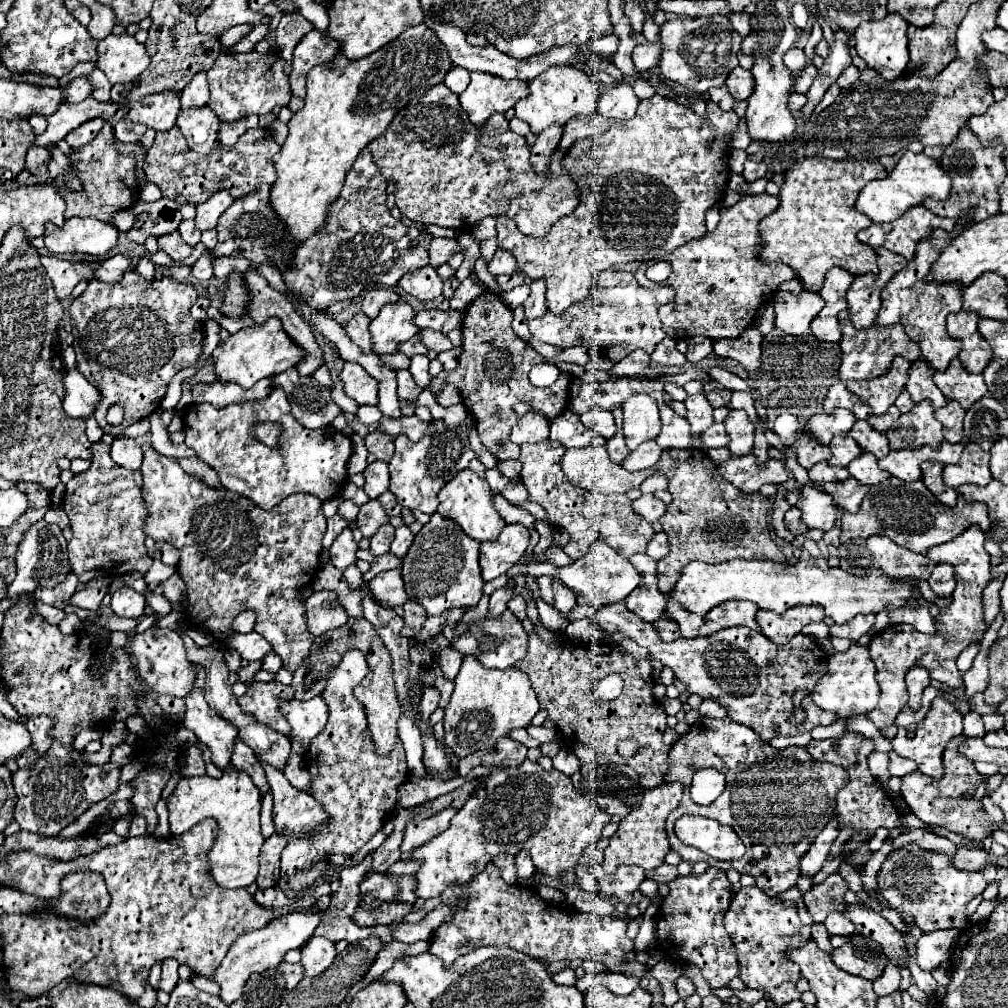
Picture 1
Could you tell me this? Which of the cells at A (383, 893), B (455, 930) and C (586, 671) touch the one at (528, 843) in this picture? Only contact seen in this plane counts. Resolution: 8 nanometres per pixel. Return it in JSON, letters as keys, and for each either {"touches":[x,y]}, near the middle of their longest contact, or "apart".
{"A":{"touches":[416,886]},"B":{"touches":[468,881]},"C":{"touches":[588,800]}}

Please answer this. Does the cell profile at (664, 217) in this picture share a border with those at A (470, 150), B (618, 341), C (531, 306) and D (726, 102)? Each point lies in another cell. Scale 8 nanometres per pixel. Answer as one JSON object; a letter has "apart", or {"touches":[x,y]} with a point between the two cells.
{"A":{"touches":[560,217]},"B":{"touches":[590,289]},"C":{"touches":[545,290]},"D":{"touches":[719,106]}}

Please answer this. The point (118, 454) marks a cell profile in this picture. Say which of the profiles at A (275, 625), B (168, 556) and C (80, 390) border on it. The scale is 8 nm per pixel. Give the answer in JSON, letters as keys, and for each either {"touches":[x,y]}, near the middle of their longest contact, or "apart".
{"A":{"touches":[141,460]},"B":"apart","C":"apart"}

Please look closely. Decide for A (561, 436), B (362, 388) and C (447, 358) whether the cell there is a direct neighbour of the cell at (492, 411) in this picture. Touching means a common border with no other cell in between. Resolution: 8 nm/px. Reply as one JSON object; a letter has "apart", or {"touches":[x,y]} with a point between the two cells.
{"A":{"touches":[559,414]},"B":"apart","C":{"touches":[457,361]}}

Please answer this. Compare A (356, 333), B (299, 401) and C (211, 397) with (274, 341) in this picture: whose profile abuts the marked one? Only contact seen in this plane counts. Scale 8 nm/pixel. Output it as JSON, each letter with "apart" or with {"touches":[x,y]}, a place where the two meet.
{"A":"apart","B":{"touches":[284,371]},"C":{"touches":[242,386]}}

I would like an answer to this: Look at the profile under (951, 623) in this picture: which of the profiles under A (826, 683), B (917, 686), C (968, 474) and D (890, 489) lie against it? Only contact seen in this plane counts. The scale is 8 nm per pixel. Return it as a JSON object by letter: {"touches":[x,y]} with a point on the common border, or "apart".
{"A":{"touches":[876,679]},"B":{"touches":[905,682]},"C":"apart","D":{"touches":[957,536]}}

